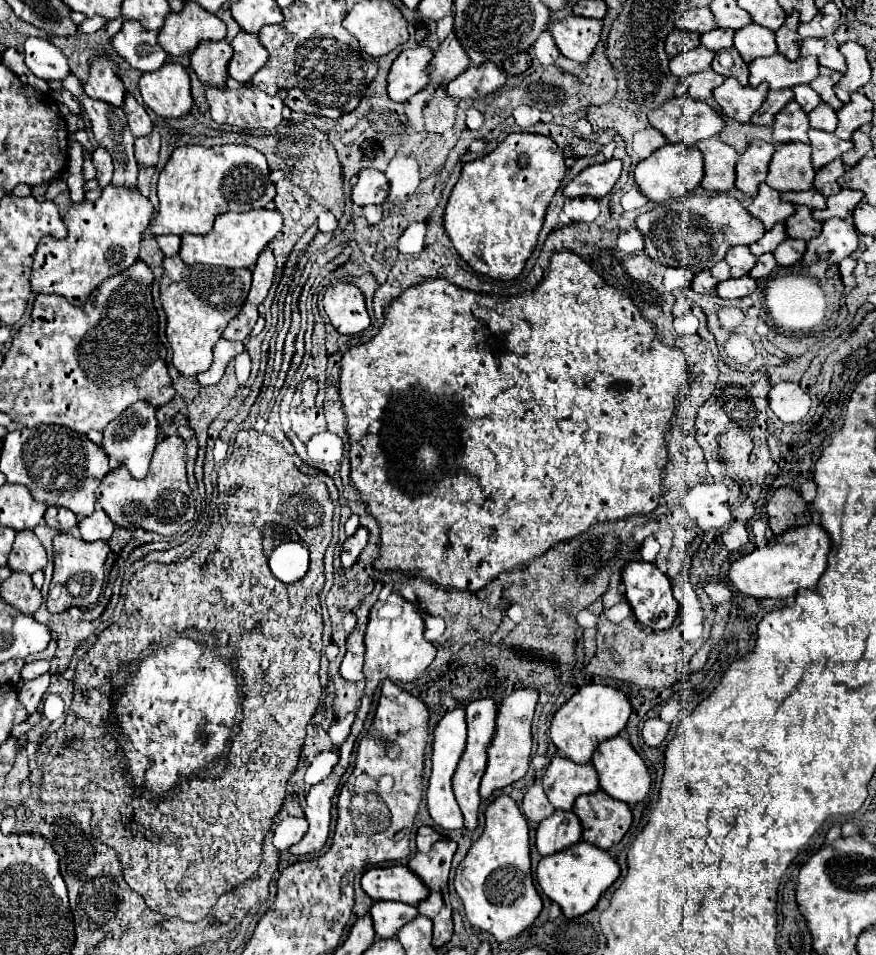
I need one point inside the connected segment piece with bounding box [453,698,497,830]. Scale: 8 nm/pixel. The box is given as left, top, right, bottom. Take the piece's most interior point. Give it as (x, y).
(481, 715)

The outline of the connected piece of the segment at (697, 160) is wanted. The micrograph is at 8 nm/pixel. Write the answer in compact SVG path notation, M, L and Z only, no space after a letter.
M665 144L663 148L655 150L647 160L639 162L633 170L635 182L641 188L641 192L655 202L661 202L665 198L683 198L693 188L701 184L703 178L703 156L695 146L685 144Z

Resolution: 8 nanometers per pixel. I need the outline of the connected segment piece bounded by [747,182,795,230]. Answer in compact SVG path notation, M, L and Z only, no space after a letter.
M765 182L759 186L759 194L753 198L747 210L765 224L765 230L771 230L777 222L785 222L795 214L795 206L791 202L783 202L779 192Z

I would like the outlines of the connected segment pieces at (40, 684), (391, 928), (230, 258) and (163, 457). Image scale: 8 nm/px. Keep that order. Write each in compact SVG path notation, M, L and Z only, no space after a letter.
M43 674L35 680L19 680L17 682L17 692L19 692L19 700L25 704L27 712L33 714L43 698L43 694L47 692L49 688L49 674Z
M375 902L371 908L373 926L379 938L393 938L399 928L417 918L417 908L405 902Z
M249 210L243 214L237 212L225 212L215 218L215 226L209 234L195 236L195 234L183 234L181 236L181 250L179 256L185 264L213 264L213 266L225 266L225 268L251 268L255 266L259 254L263 248L275 238L275 234L281 230L281 212L279 210Z
M165 438L157 444L151 460L151 470L143 480L131 478L127 468L109 472L97 490L97 500L109 518L123 526L143 526L145 530L173 536L177 528L189 522L195 514L195 496L187 484L185 474L185 442L181 438Z

